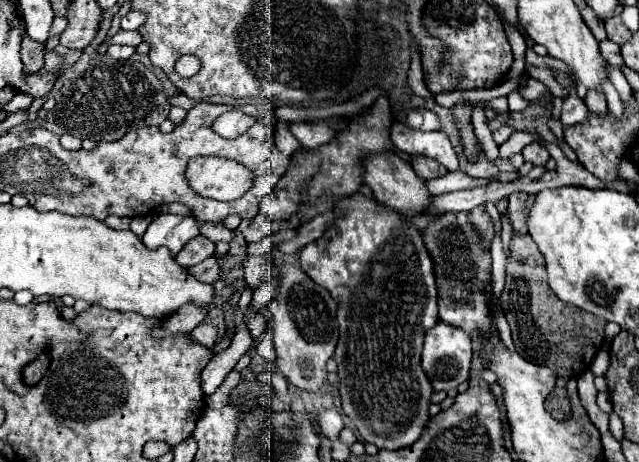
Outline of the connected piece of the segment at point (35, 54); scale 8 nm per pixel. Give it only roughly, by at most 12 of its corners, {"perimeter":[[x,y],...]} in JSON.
{"perimeter":[[24,35],[20,53],[24,73],[44,67],[44,45]]}

